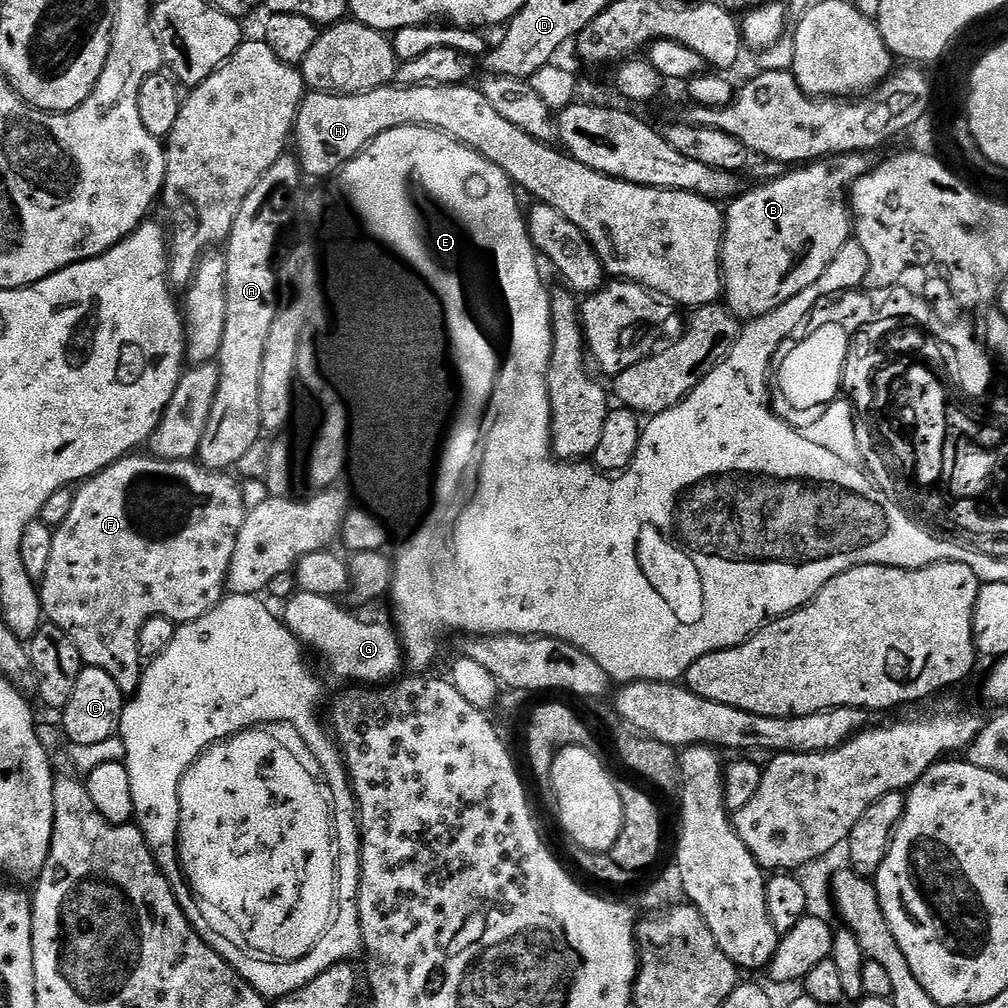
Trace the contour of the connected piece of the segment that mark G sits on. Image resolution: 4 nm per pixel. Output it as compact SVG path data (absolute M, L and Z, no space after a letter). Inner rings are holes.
M297 591L283 608L285 626L298 637L305 649L312 651L313 648L328 663L334 675L348 680L344 682L380 686L401 675L400 667L406 664L406 653L399 635L391 627L388 629L384 624L363 624L354 613L347 612L340 602L322 594Z

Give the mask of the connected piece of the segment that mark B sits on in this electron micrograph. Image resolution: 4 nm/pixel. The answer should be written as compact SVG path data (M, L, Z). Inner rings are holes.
M849 152L803 166L793 167L785 176L741 191L727 205L724 218L724 245L720 251L720 274L724 278L723 303L741 321L747 322L762 314L770 314L782 302L790 302L794 294L814 286L826 266L834 262L838 250L853 239L854 225L850 207L852 183L870 171L869 157L863 152Z

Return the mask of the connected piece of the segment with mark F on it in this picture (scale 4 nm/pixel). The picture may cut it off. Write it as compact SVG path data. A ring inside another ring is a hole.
M129 454L124 459L117 460L96 476L89 476L75 489L74 506L70 506L66 522L62 522L52 533L54 546L50 546L50 563L46 565L44 579L38 584L45 621L58 626L58 630L67 632L74 646L78 646L81 661L89 668L106 670L106 674L110 674L110 678L114 678L114 682L118 682L118 686L126 694L135 693L140 684L142 661L138 654L138 630L142 630L142 626L150 618L161 616L180 624L188 624L202 618L202 614L206 614L224 599L230 558L234 558L234 542L238 542L238 530L242 530L246 515L241 485L236 480L232 481L227 471L205 468L195 459L158 460L151 454L140 455Z

